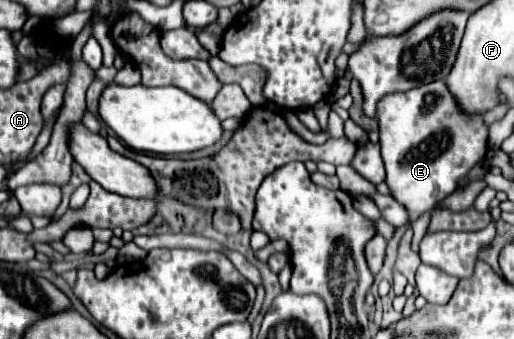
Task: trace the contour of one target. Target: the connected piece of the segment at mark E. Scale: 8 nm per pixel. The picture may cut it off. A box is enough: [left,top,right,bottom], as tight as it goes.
[376,80,488,224]

